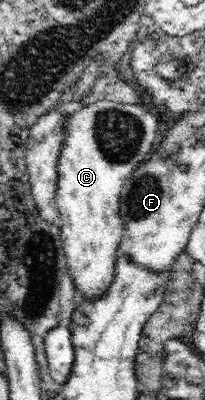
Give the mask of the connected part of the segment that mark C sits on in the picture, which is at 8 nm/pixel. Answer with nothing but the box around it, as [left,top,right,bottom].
[55,99,160,300]

